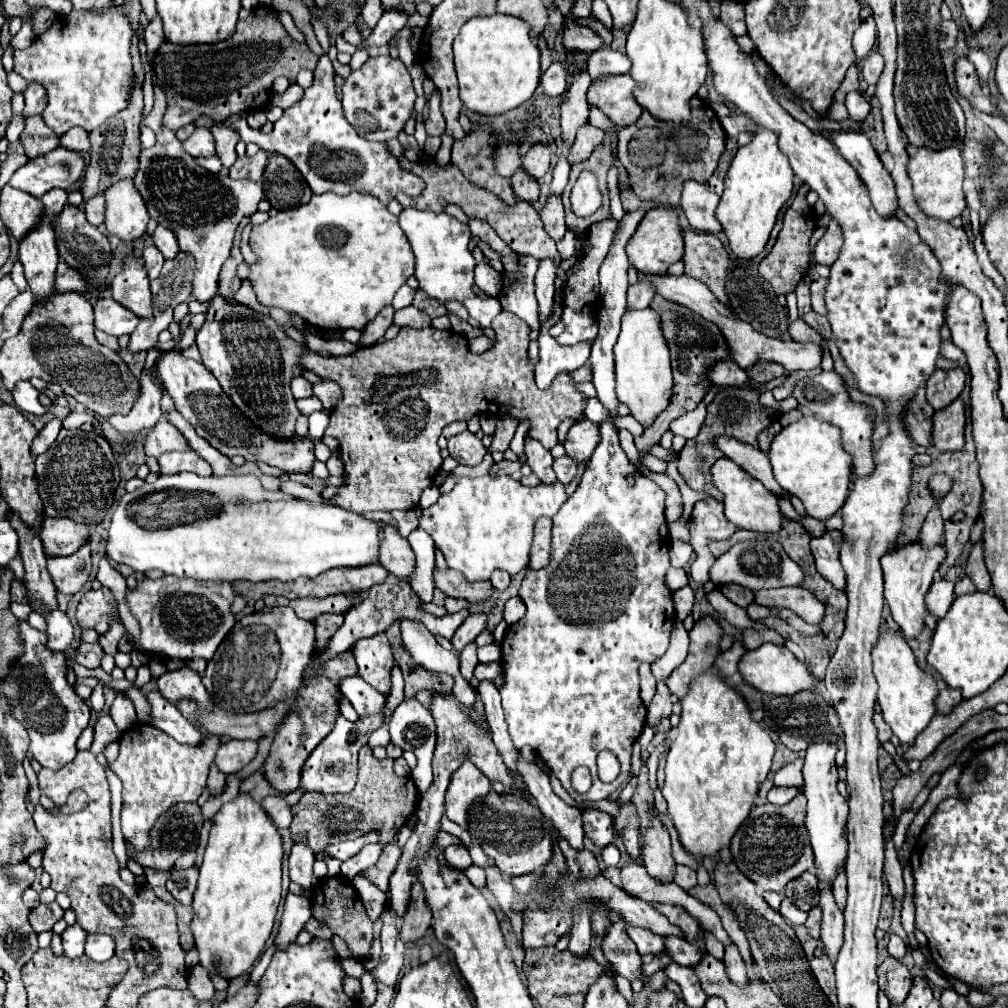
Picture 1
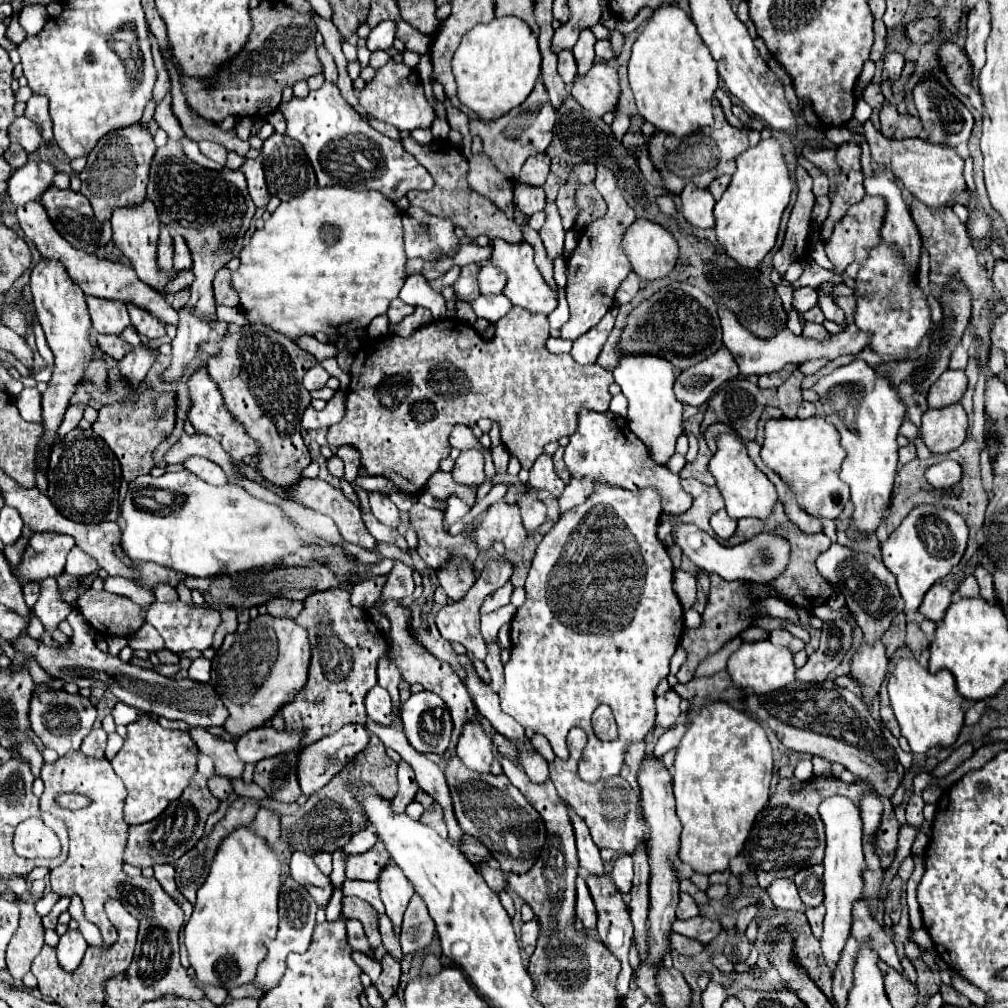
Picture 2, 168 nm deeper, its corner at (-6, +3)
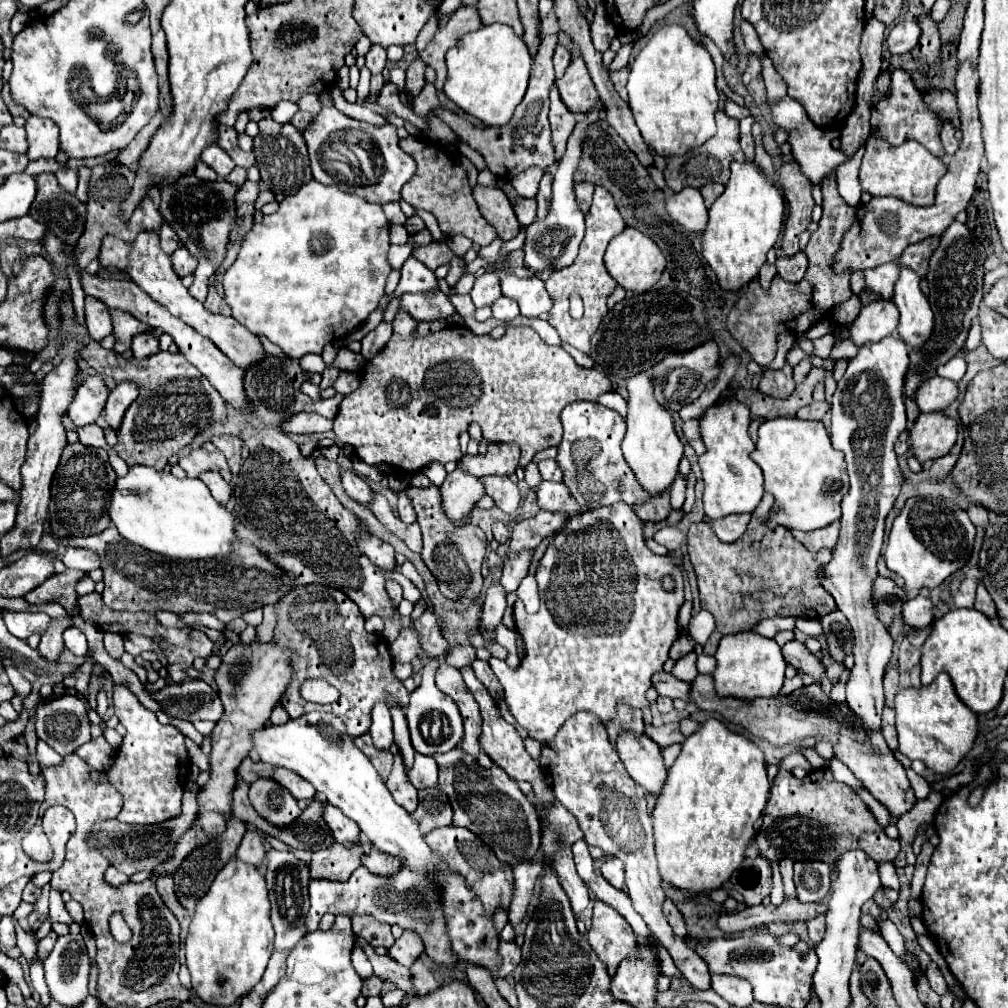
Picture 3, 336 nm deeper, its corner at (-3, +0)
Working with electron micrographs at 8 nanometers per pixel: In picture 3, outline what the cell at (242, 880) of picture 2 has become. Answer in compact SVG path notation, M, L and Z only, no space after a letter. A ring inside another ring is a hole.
M233 856L215 876L207 894L197 902L185 940L191 984L203 1002L229 1006L261 980L273 952L275 937L269 908L265 876L257 866L245 864Z

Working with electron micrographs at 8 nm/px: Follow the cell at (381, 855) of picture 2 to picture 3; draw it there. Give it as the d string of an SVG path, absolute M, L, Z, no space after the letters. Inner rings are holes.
M333 844L327 850L319 850L311 858L311 876L345 882L361 866L363 846Z

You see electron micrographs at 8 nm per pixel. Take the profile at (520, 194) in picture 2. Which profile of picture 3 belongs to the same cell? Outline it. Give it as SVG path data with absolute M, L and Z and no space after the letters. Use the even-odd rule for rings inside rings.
M517 198L515 202L515 214L517 214L517 220L523 224L523 226L529 226L533 220L535 220L535 210L537 210L537 202L531 198Z

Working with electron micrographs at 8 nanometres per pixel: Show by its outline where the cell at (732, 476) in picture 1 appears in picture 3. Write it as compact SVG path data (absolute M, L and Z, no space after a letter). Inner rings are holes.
M729 400L721 406L711 406L699 420L701 424L701 436L707 446L707 452L699 458L699 466L703 472L703 482L705 482L705 494L703 494L703 504L705 504L705 514L711 518L721 518L727 514L749 514L757 508L757 504L763 498L763 474L761 468L751 460L751 452L755 444L751 442L747 428L749 428L749 408L745 404L739 404L737 400Z

